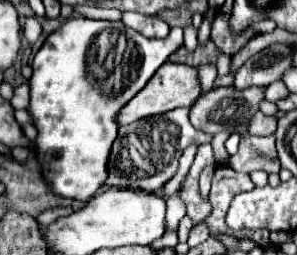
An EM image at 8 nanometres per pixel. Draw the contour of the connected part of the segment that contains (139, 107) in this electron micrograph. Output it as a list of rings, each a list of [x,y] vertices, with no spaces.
[[[164,63],[152,77],[152,81],[148,81],[148,85],[136,93],[136,97],[132,97],[132,101],[128,101],[116,115],[116,123],[122,125],[130,125],[138,119],[144,117],[152,117],[152,115],[160,115],[166,111],[172,111],[176,107],[190,107],[194,105],[194,101],[200,97],[200,81],[198,81],[198,71],[196,67],[188,67],[188,65],[176,65],[176,63]]]

